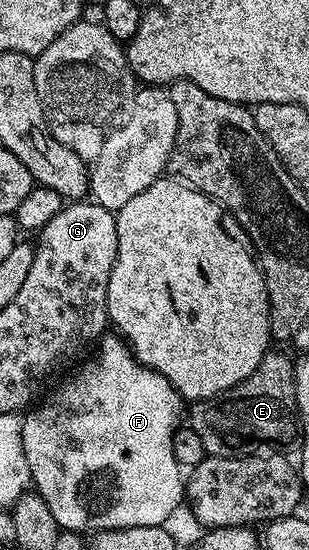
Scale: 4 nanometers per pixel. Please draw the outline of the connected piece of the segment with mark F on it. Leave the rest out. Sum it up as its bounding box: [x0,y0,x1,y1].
[22,334,186,533]

